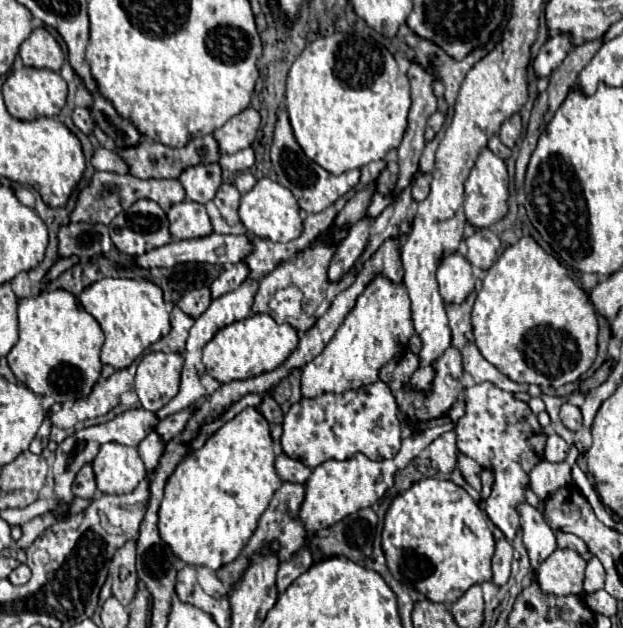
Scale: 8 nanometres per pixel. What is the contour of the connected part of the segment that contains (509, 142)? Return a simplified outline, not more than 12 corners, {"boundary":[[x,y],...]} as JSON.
{"boundary":[[520,114],[502,124],[498,138],[508,148],[522,134]]}

